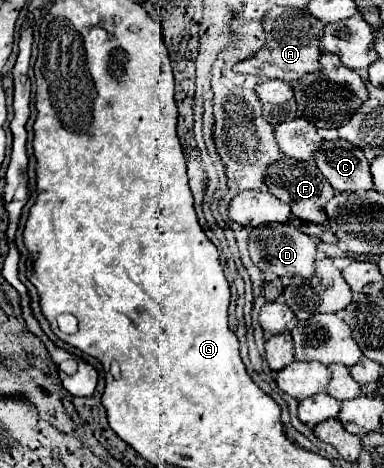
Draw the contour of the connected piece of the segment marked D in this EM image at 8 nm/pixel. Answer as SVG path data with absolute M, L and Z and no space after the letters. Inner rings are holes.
M264 224L250 230L250 258L262 272L274 272L280 278L310 278L316 274L316 244L312 238L290 224Z

